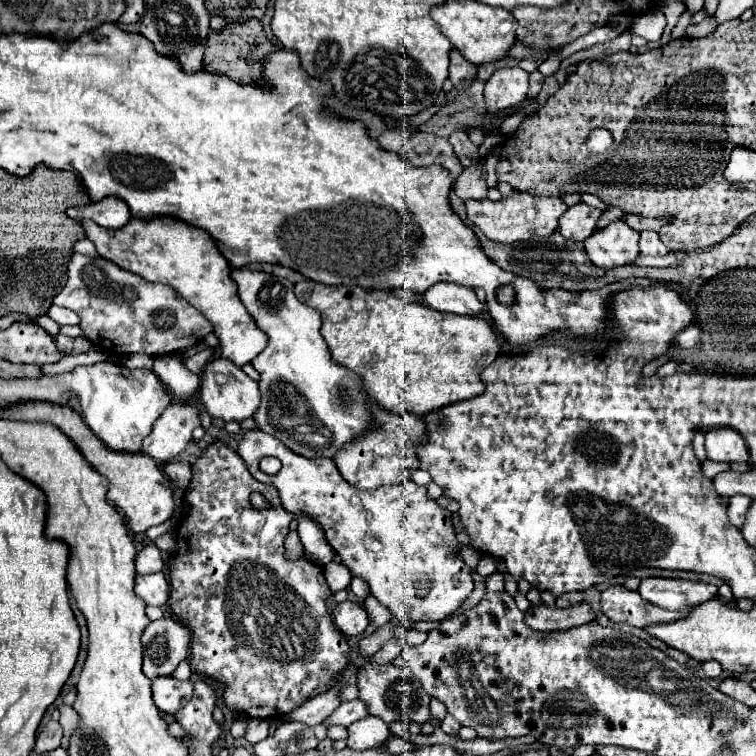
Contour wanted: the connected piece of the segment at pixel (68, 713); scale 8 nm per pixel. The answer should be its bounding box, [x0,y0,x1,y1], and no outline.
[59,704,81,748]

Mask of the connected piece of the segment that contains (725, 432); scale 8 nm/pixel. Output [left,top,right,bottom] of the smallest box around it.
[705,428,749,462]

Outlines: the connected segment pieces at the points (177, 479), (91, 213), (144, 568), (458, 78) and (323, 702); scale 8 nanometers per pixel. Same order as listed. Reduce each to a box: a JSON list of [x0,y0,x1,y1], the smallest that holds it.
[[165,460,191,488],[67,196,131,228],[135,544,163,574],[449,48,477,84],[285,688,341,726]]

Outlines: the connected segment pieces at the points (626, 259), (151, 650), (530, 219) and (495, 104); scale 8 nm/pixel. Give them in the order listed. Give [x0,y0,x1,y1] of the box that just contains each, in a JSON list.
[[585,220,639,268],[141,618,191,676],[467,190,567,242],[485,66,529,112]]

